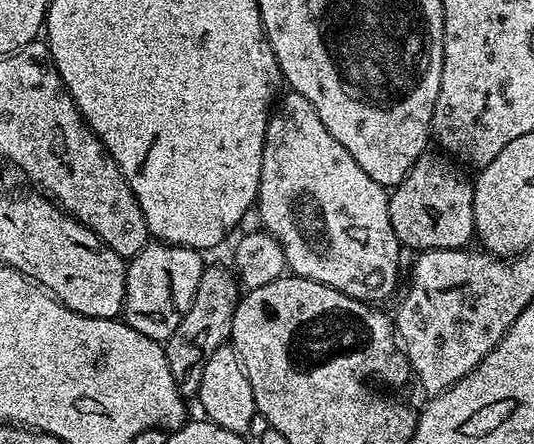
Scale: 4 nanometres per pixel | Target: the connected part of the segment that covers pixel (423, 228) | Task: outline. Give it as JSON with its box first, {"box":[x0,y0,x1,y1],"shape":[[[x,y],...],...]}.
{"box":[389,153,475,253],"shape":[[[442,153],[430,154],[422,154],[404,181],[389,192],[392,229],[396,229],[399,244],[403,248],[411,247],[414,253],[436,249],[456,251],[475,238],[474,185],[471,176],[466,176],[467,172],[453,158]]]}

